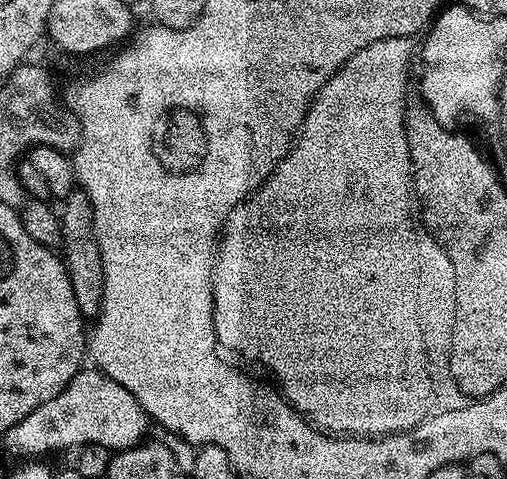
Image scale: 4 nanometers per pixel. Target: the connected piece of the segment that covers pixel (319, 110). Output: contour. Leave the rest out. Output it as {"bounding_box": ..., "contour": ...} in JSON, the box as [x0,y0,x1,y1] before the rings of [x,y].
{"bounding_box":[212,35,456,437],"contour":[[[407,35],[374,41],[366,45],[366,49],[351,55],[330,76],[324,88],[308,104],[304,123],[284,160],[274,169],[274,173],[270,173],[270,177],[257,191],[252,192],[243,203],[239,203],[229,213],[216,245],[216,260],[212,266],[212,320],[217,344],[225,352],[233,351],[234,354],[241,355],[246,362],[257,363],[262,370],[269,371],[273,379],[271,382],[278,388],[285,401],[298,414],[303,415],[313,427],[333,437],[396,435],[400,431],[414,429],[428,419],[428,399],[432,387],[428,375],[422,373],[424,369],[416,347],[416,333],[412,333],[414,325],[410,325],[410,303],[418,301],[418,295],[420,299],[426,295],[448,297],[456,289],[456,275],[453,271],[448,271],[448,267],[438,267],[438,269],[446,269],[443,272],[436,271],[436,267],[420,267],[420,247],[422,251],[426,251],[422,253],[422,259],[428,259],[430,263],[434,259],[432,255],[436,255],[436,259],[444,259],[444,257],[440,254],[439,248],[434,247],[431,240],[428,240],[428,236],[424,235],[424,231],[420,230],[413,220],[414,215],[408,210],[410,205],[408,169],[412,166],[412,162],[404,128],[404,106],[410,94],[408,62],[412,59],[412,42],[413,40]]]}

